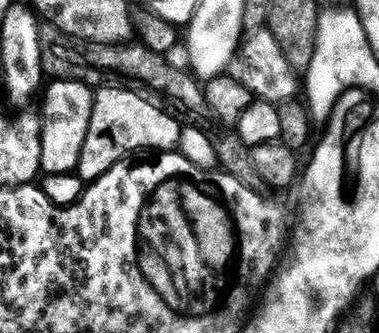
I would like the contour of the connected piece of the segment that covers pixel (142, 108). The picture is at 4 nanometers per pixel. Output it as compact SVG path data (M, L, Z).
M104 86L95 91L93 117L89 123L89 137L85 149L81 149L81 161L77 175L90 185L111 167L124 162L136 153L171 153L178 148L183 127L167 111L155 103L142 99L135 91L123 87Z

